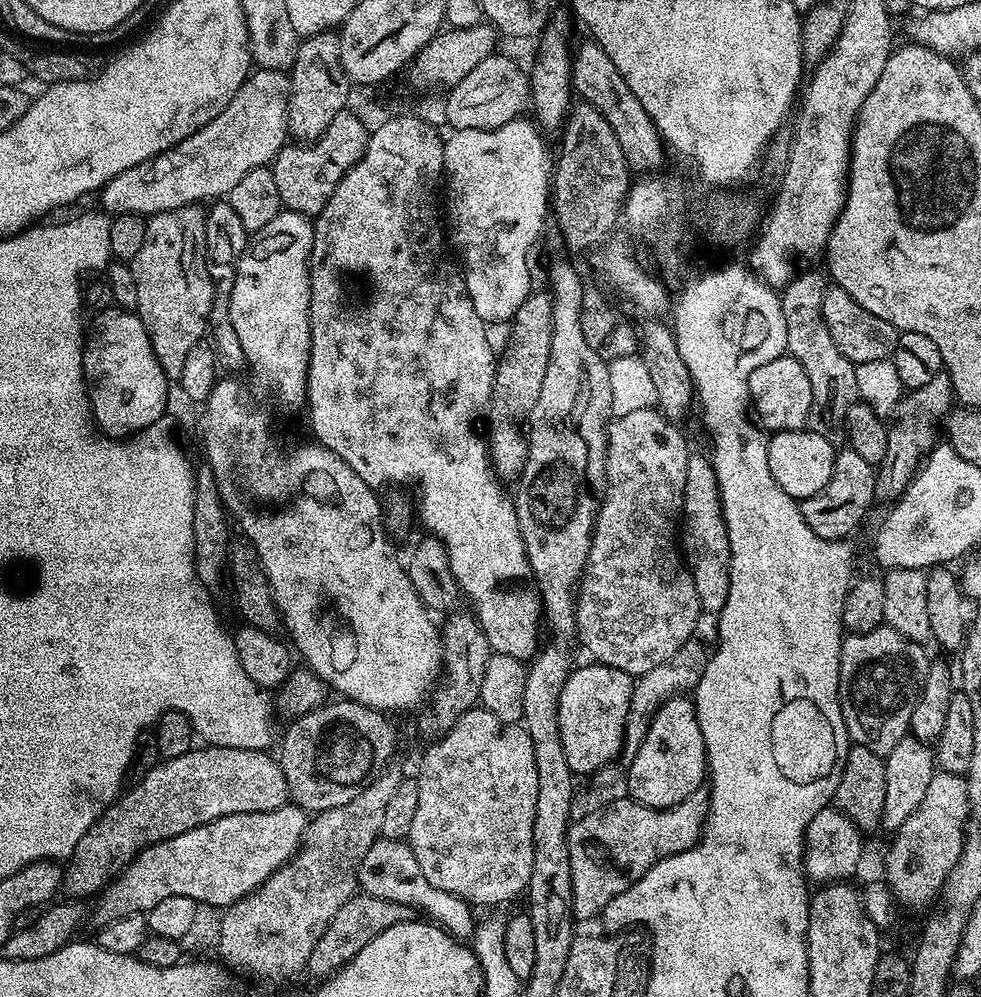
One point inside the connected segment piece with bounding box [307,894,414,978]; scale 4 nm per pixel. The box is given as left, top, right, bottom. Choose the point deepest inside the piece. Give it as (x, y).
(360, 920)

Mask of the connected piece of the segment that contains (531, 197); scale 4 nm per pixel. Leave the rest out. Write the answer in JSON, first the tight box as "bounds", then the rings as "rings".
{"bounds":[444,118,554,326],"rings":[[[517,118],[506,122],[506,126],[498,126],[494,130],[474,130],[473,128],[462,128],[451,133],[444,141],[444,176],[446,177],[446,224],[448,227],[448,238],[451,245],[458,248],[460,252],[460,264],[464,274],[464,281],[467,286],[467,293],[470,294],[471,302],[474,303],[474,310],[478,316],[490,326],[500,322],[509,323],[515,316],[522,302],[532,293],[530,287],[530,268],[528,258],[536,239],[544,232],[544,219],[550,216],[550,189],[552,186],[552,173],[554,171],[553,153],[548,153],[544,145],[545,133],[531,119]]]}

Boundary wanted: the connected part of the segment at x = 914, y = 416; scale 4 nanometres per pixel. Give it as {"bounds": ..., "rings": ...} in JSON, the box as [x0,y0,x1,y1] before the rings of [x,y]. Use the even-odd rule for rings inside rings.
{"bounds":[876,370,953,501],"rings":[[[943,370],[934,378],[930,378],[926,386],[913,388],[900,397],[895,413],[891,417],[892,424],[890,420],[888,428],[886,458],[879,464],[876,474],[876,495],[881,501],[891,501],[906,490],[906,486],[916,475],[916,469],[921,467],[922,461],[938,442],[936,423],[939,425],[945,419],[953,404],[952,383],[948,373]]]}

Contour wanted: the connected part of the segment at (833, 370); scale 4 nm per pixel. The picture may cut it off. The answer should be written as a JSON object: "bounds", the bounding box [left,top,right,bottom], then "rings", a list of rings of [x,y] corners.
{"bounds":[779,272,857,437],"rings":[[[802,272],[793,275],[779,293],[782,318],[786,318],[787,355],[802,362],[802,370],[806,370],[810,377],[812,401],[807,427],[818,434],[831,437],[832,432],[839,433],[843,429],[846,410],[857,403],[856,365],[850,362],[850,358],[846,358],[846,354],[842,354],[842,350],[838,350],[838,345],[834,343],[834,338],[830,338],[830,330],[824,321],[825,277],[820,277],[816,272]]]}

